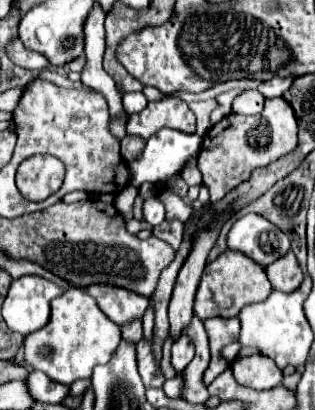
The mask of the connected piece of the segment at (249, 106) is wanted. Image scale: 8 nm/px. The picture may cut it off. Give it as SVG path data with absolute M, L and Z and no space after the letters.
M244 91L234 99L232 113L254 115L254 113L260 113L262 105L264 105L264 97L258 91Z

